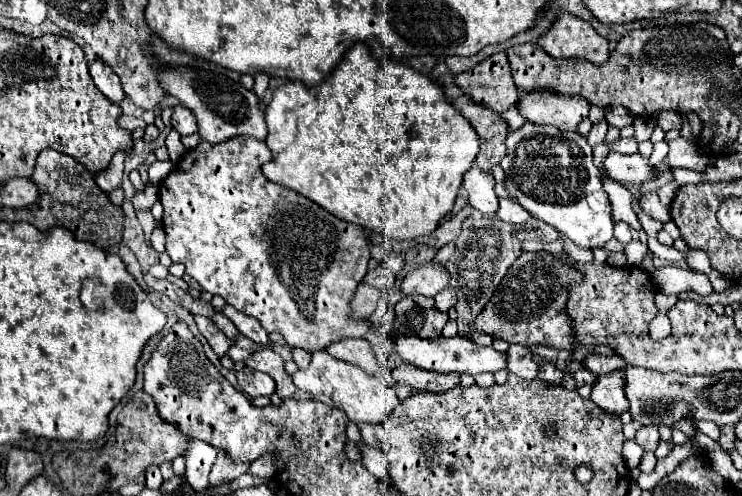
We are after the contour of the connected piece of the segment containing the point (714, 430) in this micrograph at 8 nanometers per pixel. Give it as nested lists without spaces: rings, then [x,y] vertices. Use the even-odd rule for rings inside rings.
[[[687,417],[687,421],[694,423],[699,431],[703,431],[705,435],[709,435],[713,441],[719,441],[721,433],[719,433],[719,427],[715,423],[711,423],[711,421],[695,421],[692,417],[691,419]]]

